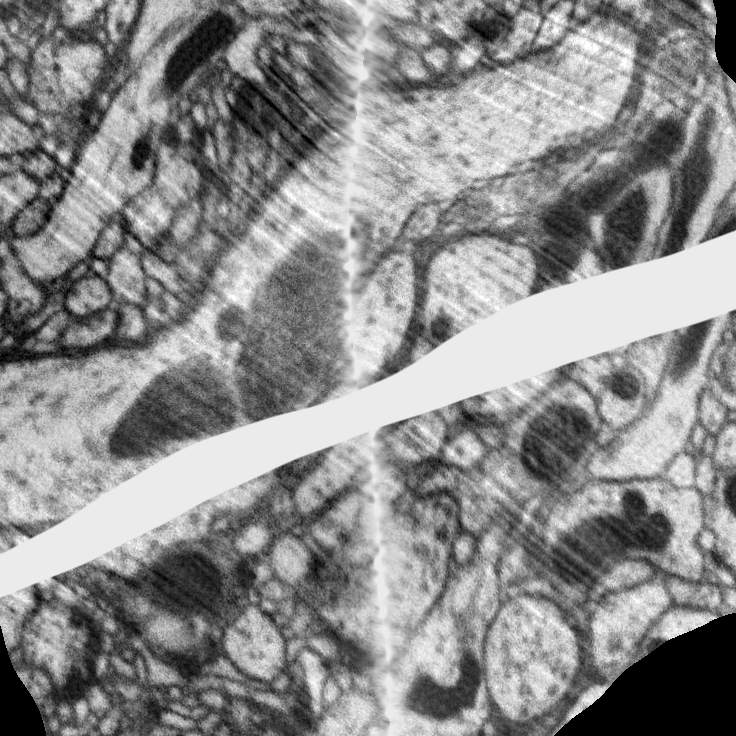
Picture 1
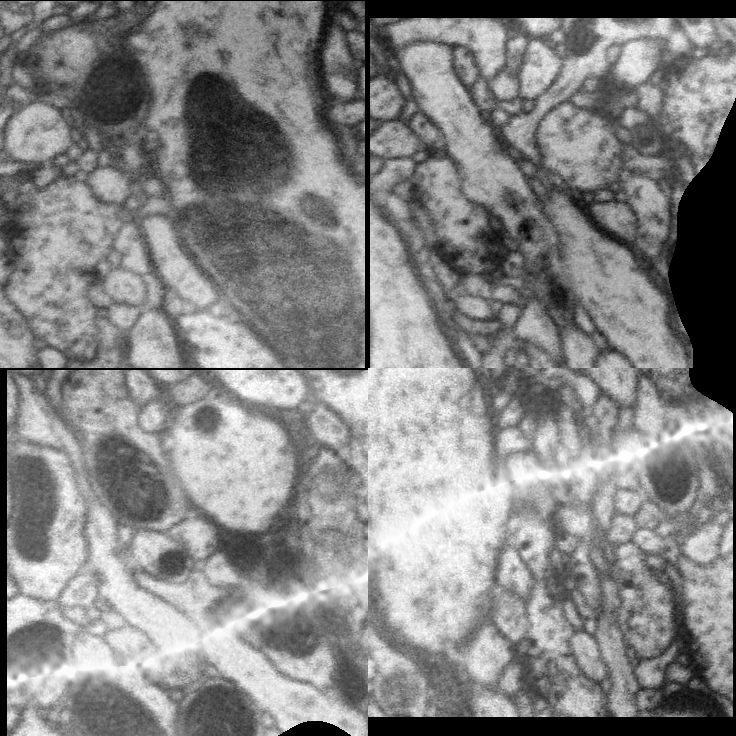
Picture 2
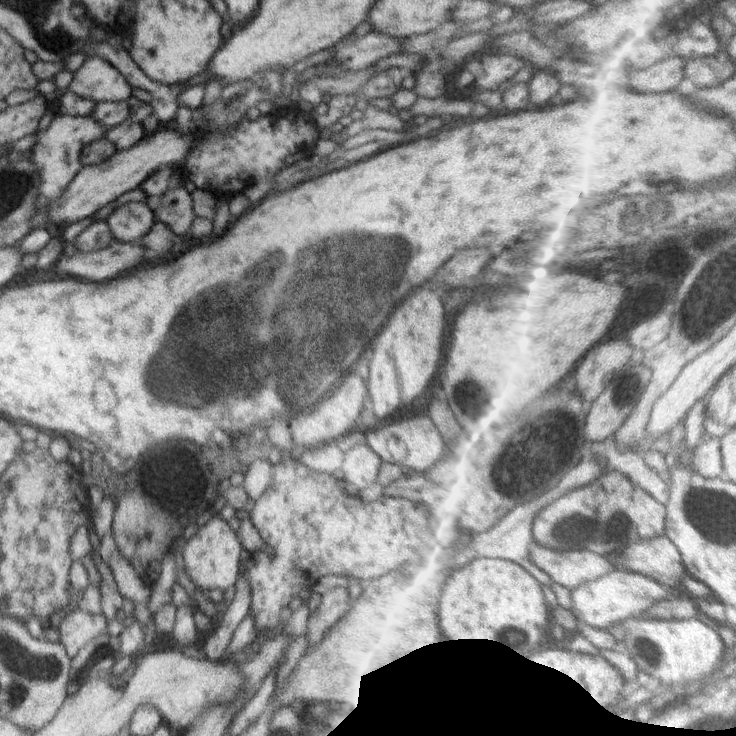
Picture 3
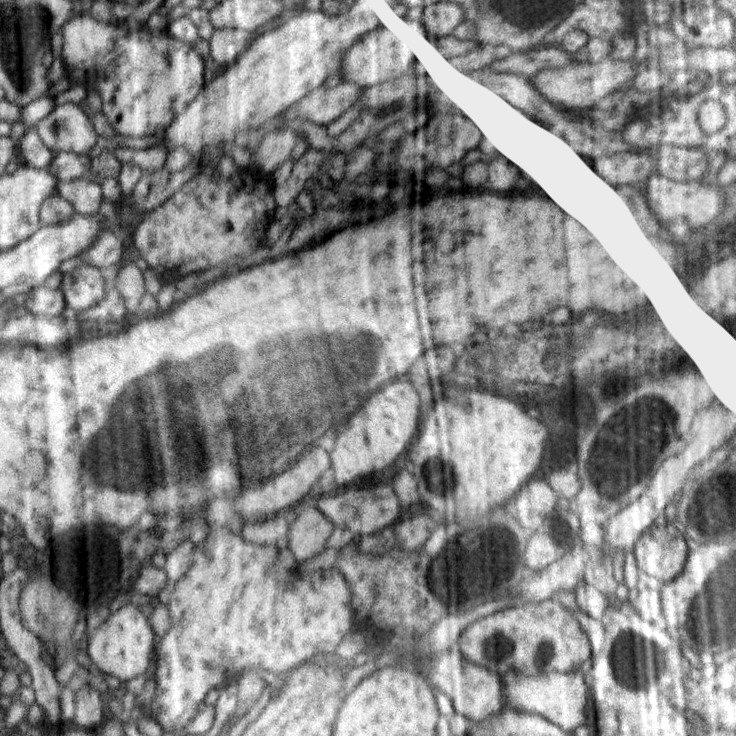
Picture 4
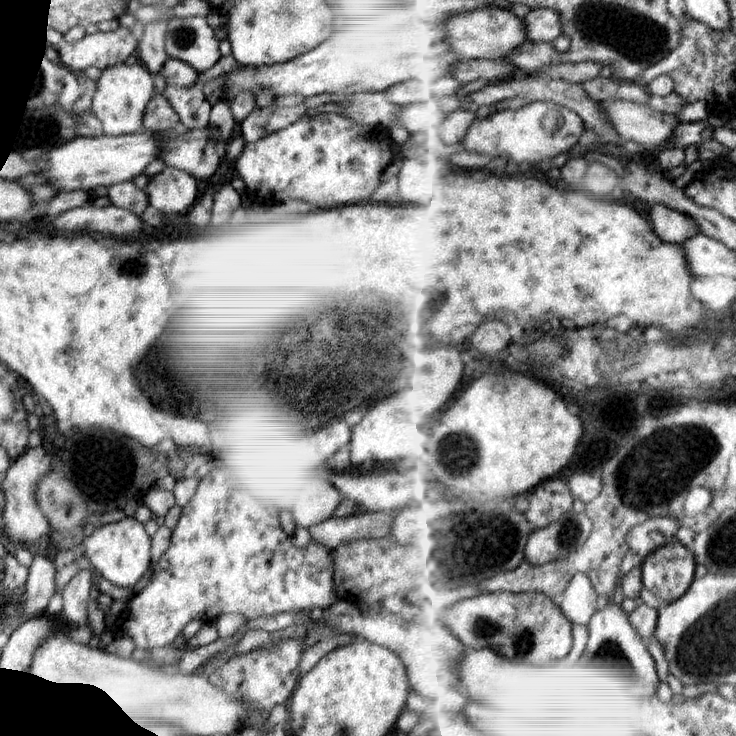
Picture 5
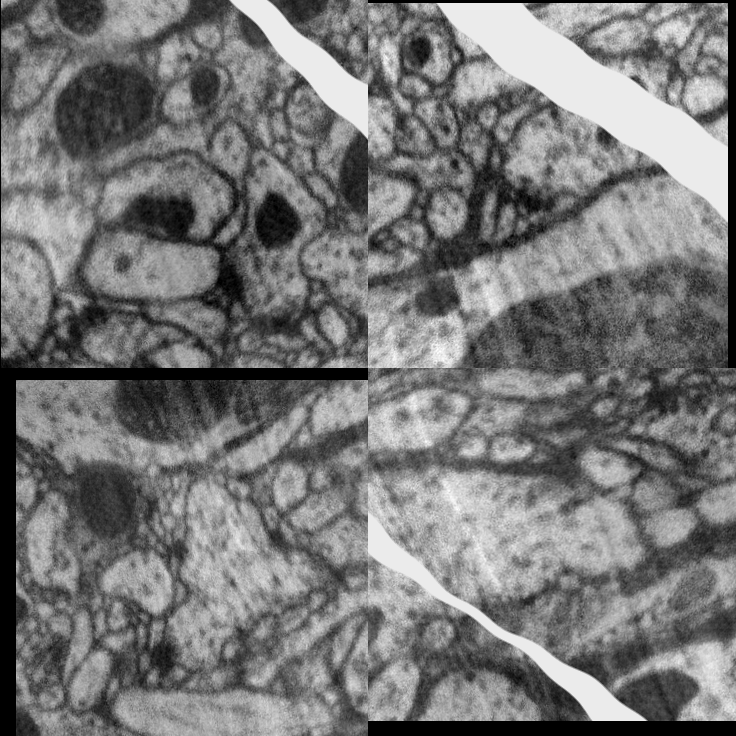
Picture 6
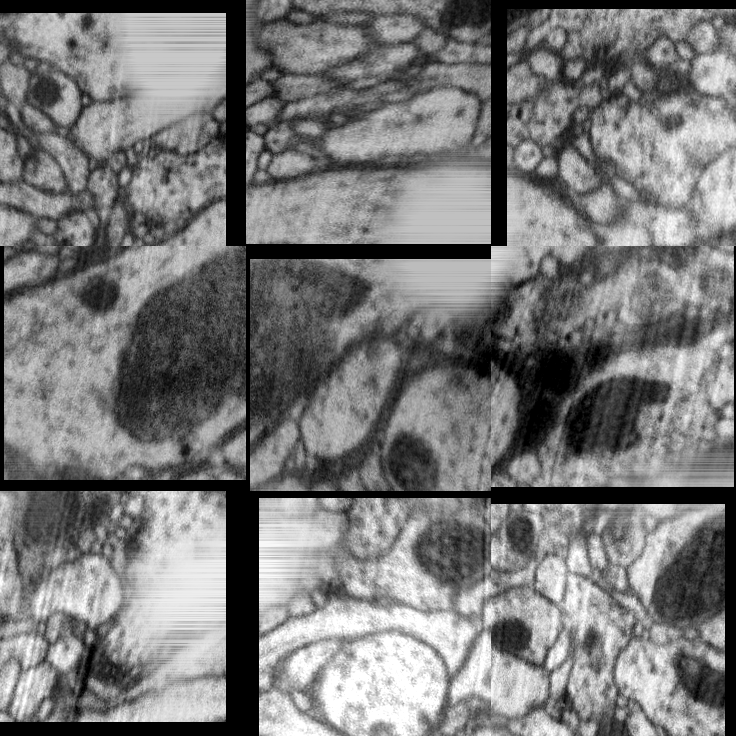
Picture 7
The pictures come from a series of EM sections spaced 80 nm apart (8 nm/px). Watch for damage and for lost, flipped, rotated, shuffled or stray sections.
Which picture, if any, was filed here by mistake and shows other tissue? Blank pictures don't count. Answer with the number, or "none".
none

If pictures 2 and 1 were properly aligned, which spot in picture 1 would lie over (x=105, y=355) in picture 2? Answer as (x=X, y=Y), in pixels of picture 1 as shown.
(x=442, y=487)

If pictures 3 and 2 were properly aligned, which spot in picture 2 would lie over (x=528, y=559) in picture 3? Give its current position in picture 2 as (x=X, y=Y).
(x=14, y=444)

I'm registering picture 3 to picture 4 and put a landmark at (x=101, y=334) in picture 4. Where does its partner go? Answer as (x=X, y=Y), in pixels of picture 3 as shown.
(x=152, y=259)

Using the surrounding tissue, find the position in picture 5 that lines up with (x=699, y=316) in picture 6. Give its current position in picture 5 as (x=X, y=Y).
(x=387, y=337)

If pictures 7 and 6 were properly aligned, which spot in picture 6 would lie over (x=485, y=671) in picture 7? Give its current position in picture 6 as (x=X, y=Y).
(x=97, y=266)

